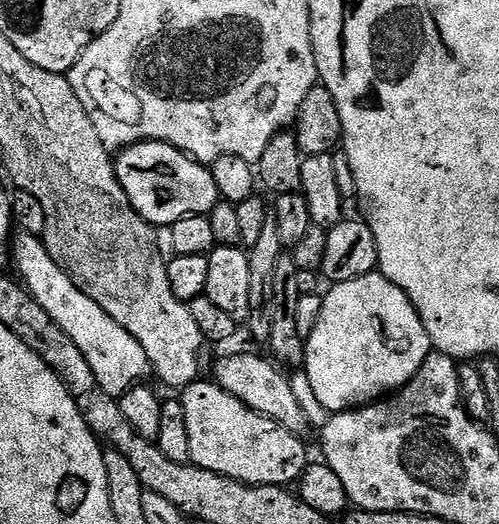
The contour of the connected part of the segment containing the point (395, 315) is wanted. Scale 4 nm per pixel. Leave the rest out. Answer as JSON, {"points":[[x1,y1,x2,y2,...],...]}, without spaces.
{"points":[[380,272,367,273,358,279,350,279,349,281,337,281,329,289,332,290,323,294,322,315,318,315,318,323,314,323,314,331,306,338,302,369,308,374,310,384,314,386,314,396,322,402,322,407,328,409,329,414,333,414,344,413,347,409,359,409,361,405,367,405,397,389,401,389,416,374,418,367,422,367,422,363,428,354,433,352,433,348,426,335,426,327,422,327,422,319,418,315,418,311,414,311,410,299,401,289,394,287,394,283,390,283,390,279,383,277]]}

